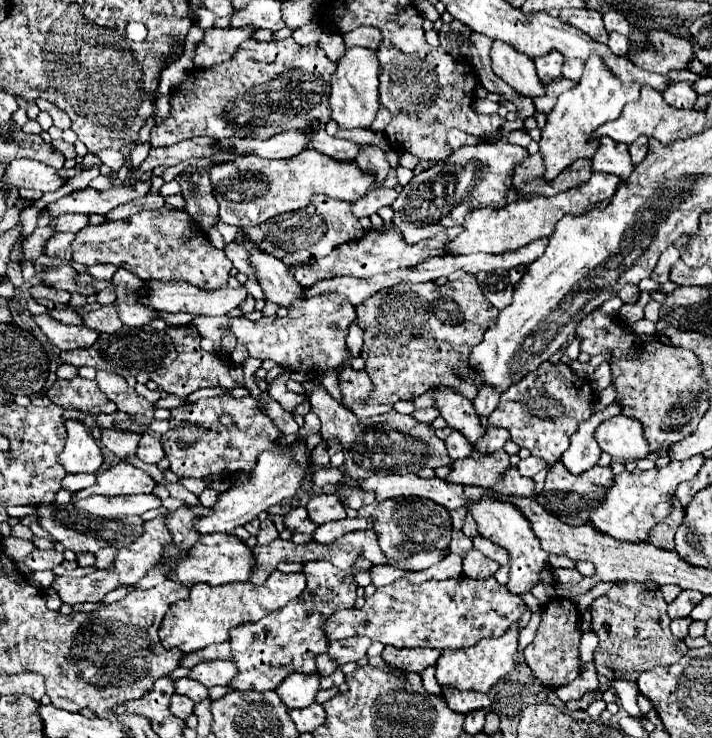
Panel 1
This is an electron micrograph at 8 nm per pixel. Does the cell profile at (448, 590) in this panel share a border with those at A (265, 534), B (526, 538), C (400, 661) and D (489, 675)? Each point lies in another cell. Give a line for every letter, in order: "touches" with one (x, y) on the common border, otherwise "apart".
A: apart
B: touches (511, 591)
C: touches (413, 647)
D: touches (480, 638)

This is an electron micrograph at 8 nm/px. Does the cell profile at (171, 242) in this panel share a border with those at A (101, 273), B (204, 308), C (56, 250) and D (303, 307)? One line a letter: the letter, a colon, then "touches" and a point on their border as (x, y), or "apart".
A: touches (98, 263)
B: touches (187, 282)
C: touches (70, 247)
D: apart

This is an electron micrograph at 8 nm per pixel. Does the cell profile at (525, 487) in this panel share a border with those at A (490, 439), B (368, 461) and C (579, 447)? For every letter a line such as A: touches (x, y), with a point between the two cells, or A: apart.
A: apart
B: apart
C: apart

